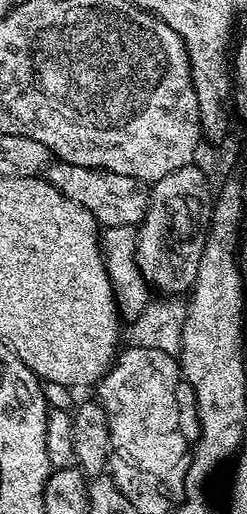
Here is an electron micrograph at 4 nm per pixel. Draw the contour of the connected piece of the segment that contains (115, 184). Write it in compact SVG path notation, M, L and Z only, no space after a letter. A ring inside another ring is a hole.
M57 160L48 166L46 180L58 187L58 191L66 195L66 199L86 207L86 211L94 215L97 226L104 229L139 226L150 208L149 186L130 175L118 175L105 169L87 169Z

